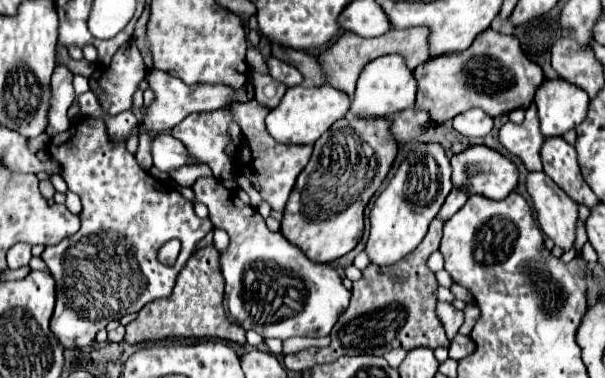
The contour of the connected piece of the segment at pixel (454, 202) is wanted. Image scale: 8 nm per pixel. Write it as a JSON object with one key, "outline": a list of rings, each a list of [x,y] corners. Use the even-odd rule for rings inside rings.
{"outline":[[[453,189],[453,191],[449,193],[449,197],[447,197],[447,201],[443,203],[443,207],[441,207],[441,211],[439,211],[439,217],[441,217],[443,221],[451,219],[451,217],[465,205],[467,197],[469,197],[469,195],[467,195],[465,189]]]}

